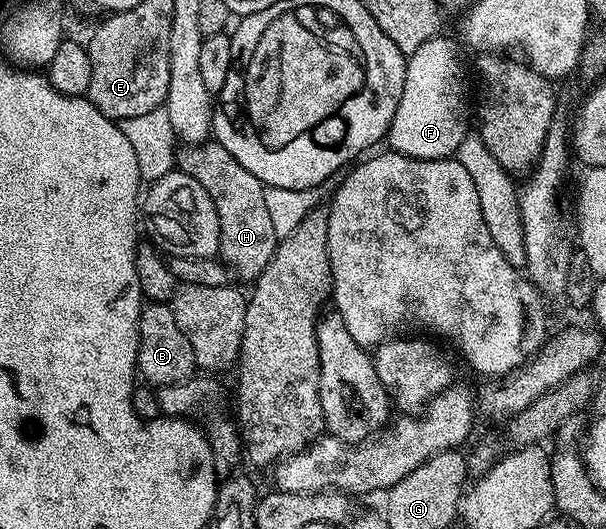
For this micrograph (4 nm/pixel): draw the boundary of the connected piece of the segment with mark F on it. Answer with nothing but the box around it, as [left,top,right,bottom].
[388,36,472,160]

